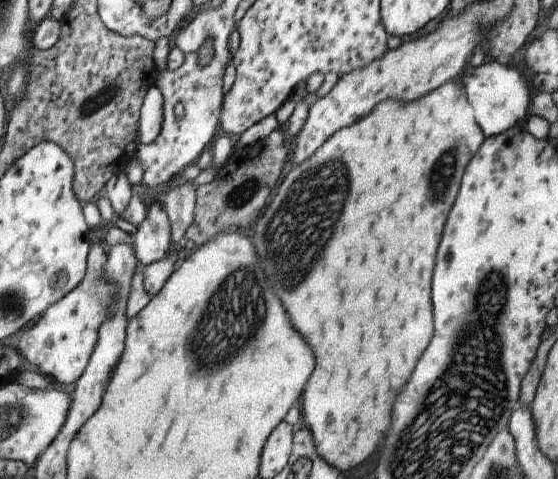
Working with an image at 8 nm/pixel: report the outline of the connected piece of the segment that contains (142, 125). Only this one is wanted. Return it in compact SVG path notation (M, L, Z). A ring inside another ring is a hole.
M153 84L146 91L143 105L140 109L138 137L141 144L153 143L153 139L161 131L163 123L163 95L161 89Z

